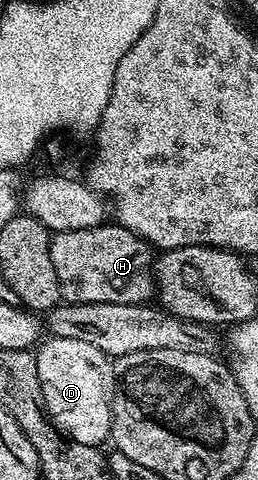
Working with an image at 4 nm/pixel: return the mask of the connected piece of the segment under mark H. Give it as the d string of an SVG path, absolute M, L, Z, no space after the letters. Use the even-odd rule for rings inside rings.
M113 221L99 227L58 231L50 238L61 299L67 303L145 303L154 294L154 248Z

